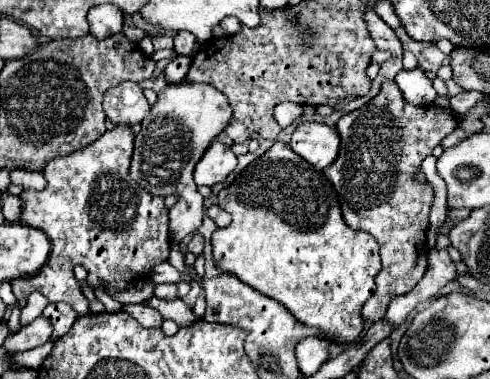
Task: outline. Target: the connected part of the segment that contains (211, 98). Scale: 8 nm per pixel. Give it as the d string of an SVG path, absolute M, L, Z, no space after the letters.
M168 84L158 92L158 102L152 106L142 128L134 140L134 154L130 166L130 178L152 194L152 188L160 188L162 196L176 196L178 202L170 210L170 234L174 242L180 242L186 234L196 232L204 216L204 198L196 190L192 180L194 166L202 158L202 152L210 146L232 116L228 98L210 84Z

